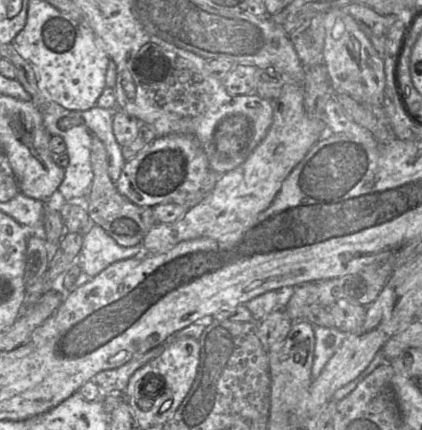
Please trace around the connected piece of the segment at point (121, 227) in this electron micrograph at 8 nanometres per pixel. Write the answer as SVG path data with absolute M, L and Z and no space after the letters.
M93 137L92 140L90 160L93 180L85 207L91 222L103 228L121 247L141 244L152 226L157 223L153 217L152 208L135 205L118 192L108 174L108 153L97 137Z

